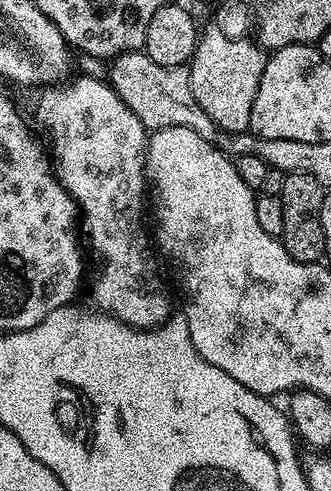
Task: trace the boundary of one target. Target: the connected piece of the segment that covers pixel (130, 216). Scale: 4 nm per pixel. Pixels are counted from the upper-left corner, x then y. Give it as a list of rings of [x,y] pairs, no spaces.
[[[81,75],[78,79],[72,79],[60,85],[46,86],[38,94],[42,95],[37,99],[37,119],[41,122],[42,129],[49,134],[48,146],[51,148],[51,162],[56,170],[57,180],[77,203],[88,250],[91,255],[93,250],[93,255],[101,266],[93,279],[92,306],[98,312],[111,315],[128,327],[142,329],[159,327],[169,319],[171,308],[169,308],[169,291],[161,280],[161,267],[157,264],[158,256],[151,246],[150,232],[149,235],[145,232],[147,132],[139,117],[135,117],[135,113],[131,113],[131,109],[123,105],[115,89],[109,86],[104,78],[92,79],[89,75]]]

